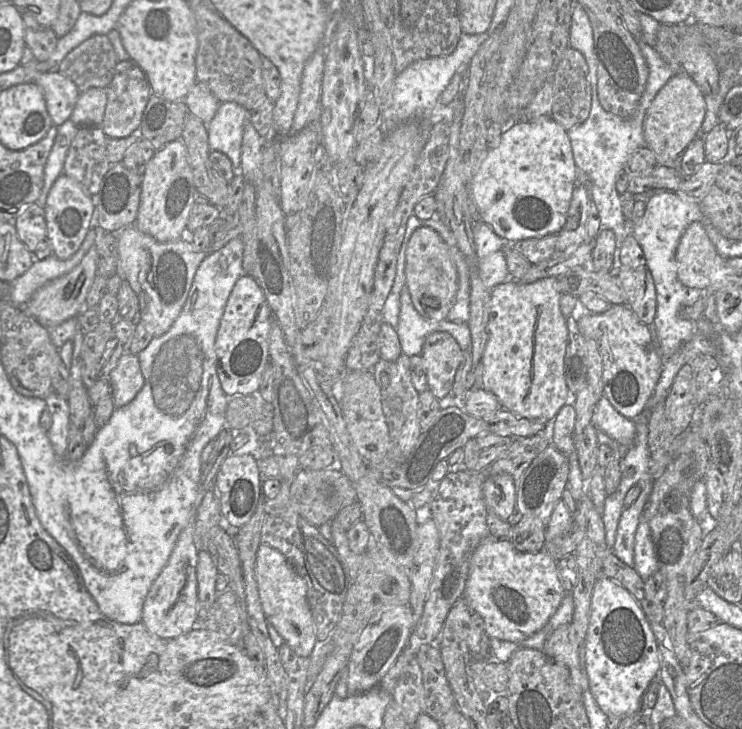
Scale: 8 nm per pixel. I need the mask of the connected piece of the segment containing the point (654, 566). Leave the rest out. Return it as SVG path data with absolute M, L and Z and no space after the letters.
M641 516L635 534L634 544L634 570L643 581L658 571L658 564L655 558L651 540L650 527L646 519Z

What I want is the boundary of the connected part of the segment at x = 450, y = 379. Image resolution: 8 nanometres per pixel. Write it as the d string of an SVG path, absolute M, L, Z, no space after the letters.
M446 331L433 332L425 338L421 357L426 372L428 390L438 400L450 395L463 350Z

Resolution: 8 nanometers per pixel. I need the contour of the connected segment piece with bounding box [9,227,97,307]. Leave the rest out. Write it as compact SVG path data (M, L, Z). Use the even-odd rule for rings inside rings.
M95 227L90 228L80 248L71 258L61 260L51 255L43 260L35 260L28 271L9 283L9 301L17 307L23 307L40 287L77 266L96 241Z

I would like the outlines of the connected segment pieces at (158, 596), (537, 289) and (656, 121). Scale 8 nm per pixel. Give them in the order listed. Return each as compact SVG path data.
M195 516L180 533L169 560L154 580L144 602L142 623L161 638L176 638L198 624L198 553L194 542Z
M556 277L533 283L508 278L490 291L487 342L482 356L482 388L493 394L501 407L524 418L552 420L566 404L569 389L564 376L564 357L568 344L566 318L560 310L561 292Z
M685 71L671 77L655 96L643 121L645 144L654 152L659 165L673 165L678 155L701 133L705 114L704 94L695 81Z

